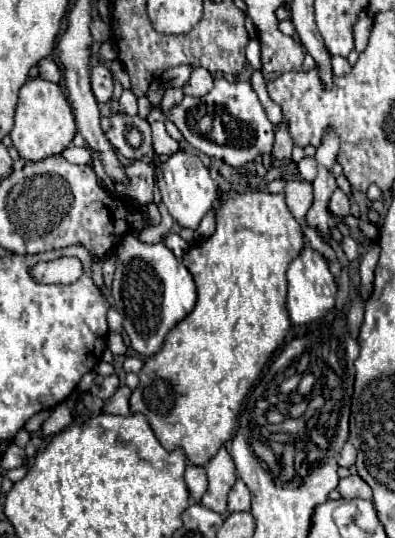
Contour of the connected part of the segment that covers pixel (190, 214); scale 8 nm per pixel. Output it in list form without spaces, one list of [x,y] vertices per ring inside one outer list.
[[[178,151],[170,155],[170,159],[158,169],[158,187],[162,193],[162,203],[168,207],[168,213],[180,227],[188,227],[192,231],[198,229],[202,217],[212,209],[212,203],[218,199],[218,189],[200,161],[198,155],[190,151]]]

